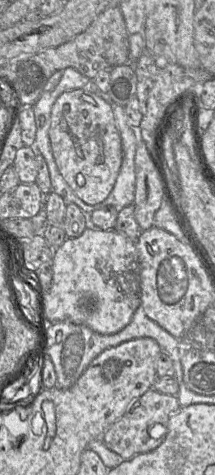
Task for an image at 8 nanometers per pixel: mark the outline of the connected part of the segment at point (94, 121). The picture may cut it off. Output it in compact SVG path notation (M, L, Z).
M84 88L63 92L51 110L49 139L58 170L75 195L88 205L104 201L122 165L122 140L111 105Z

